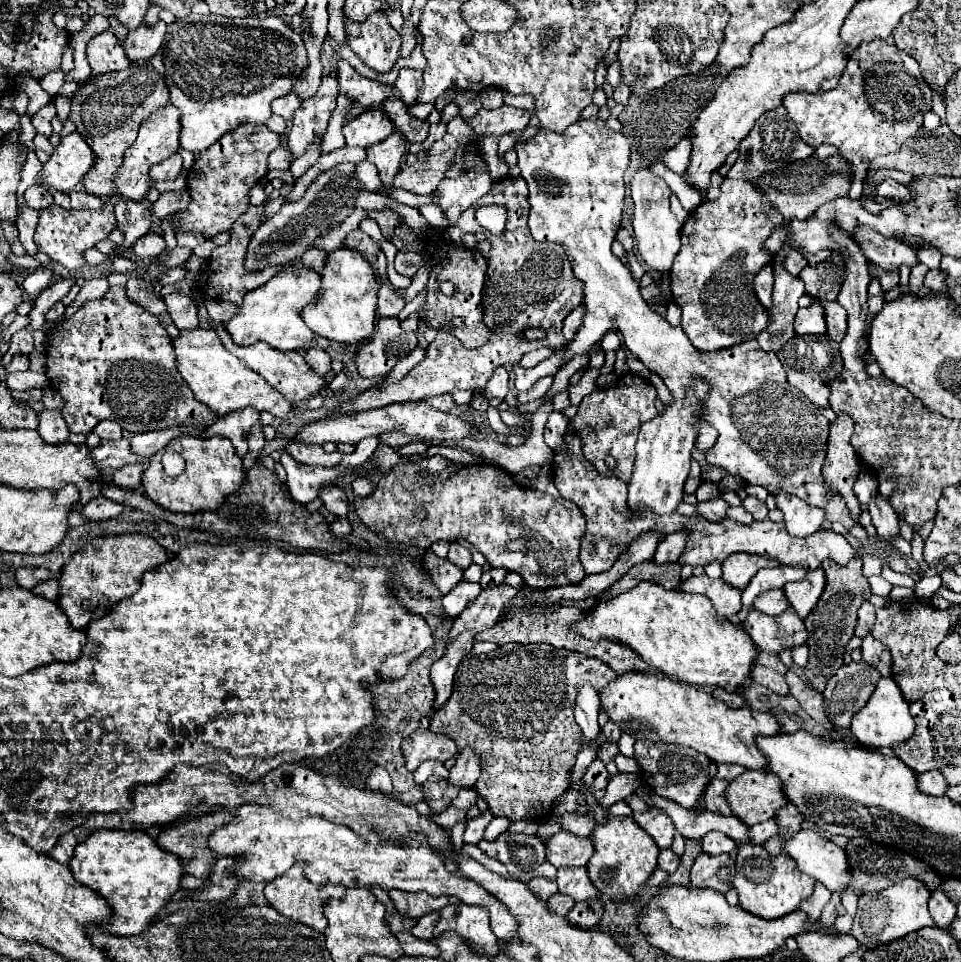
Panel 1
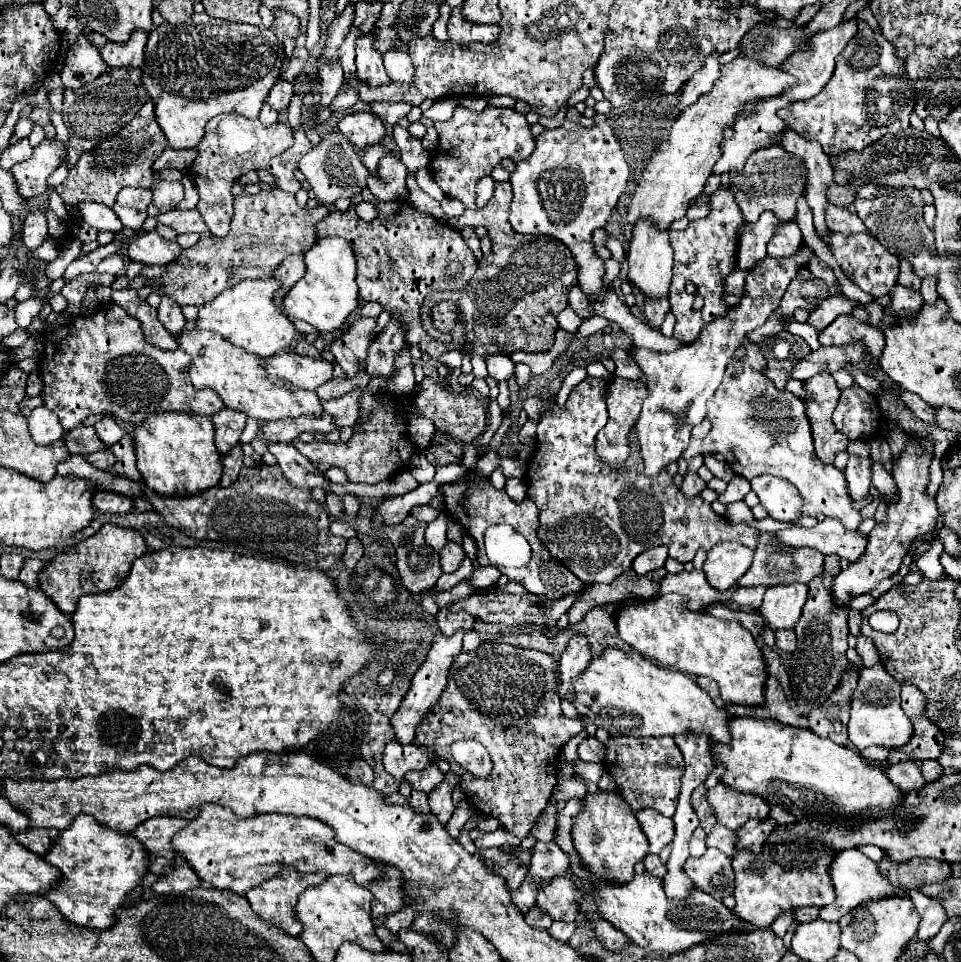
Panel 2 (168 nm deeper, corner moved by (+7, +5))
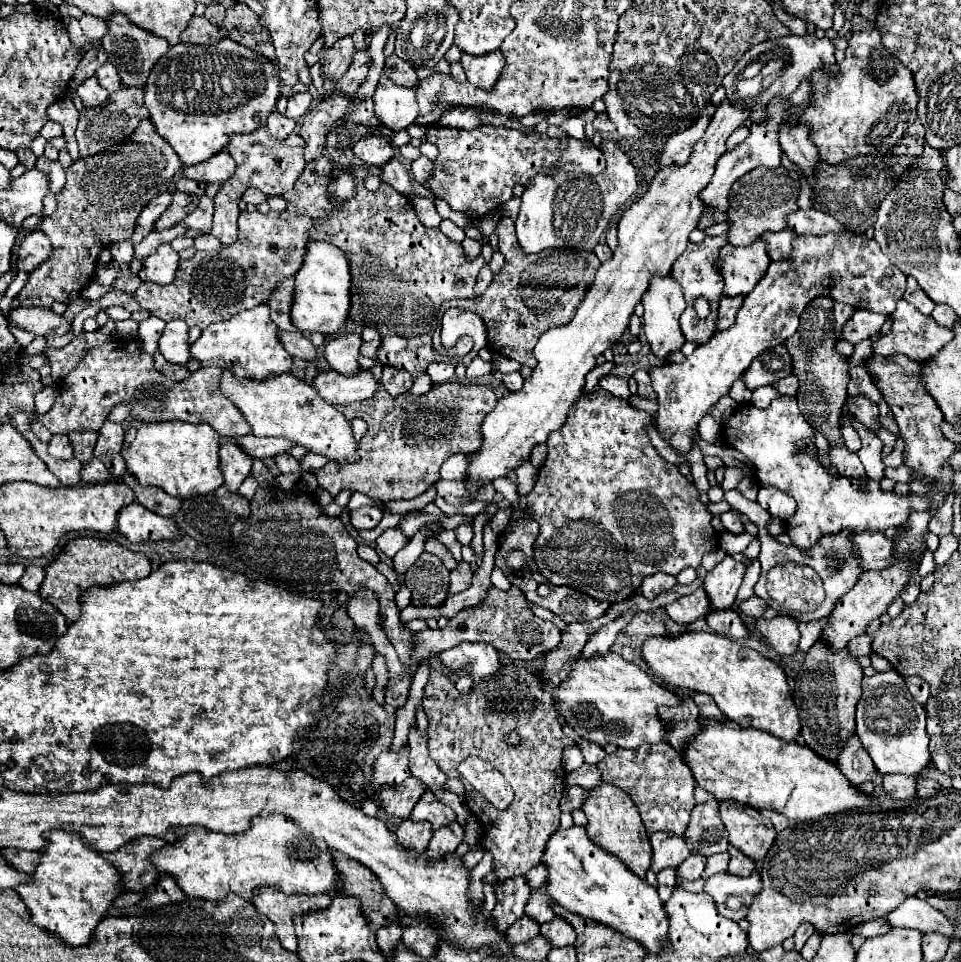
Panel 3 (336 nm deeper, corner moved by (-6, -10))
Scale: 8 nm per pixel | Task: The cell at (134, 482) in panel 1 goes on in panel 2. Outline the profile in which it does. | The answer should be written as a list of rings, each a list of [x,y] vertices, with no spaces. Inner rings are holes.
[[[100,450],[100,452],[92,452],[90,456],[86,456],[86,460],[92,464],[92,466],[96,466],[96,468],[100,468],[100,470],[112,470],[112,466],[114,466],[114,454],[110,452],[110,450]]]

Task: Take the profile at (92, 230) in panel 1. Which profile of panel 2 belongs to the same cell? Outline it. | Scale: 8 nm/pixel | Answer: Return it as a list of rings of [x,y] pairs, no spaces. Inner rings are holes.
[[[30,212],[22,222],[22,244],[28,250],[38,248],[44,242],[44,232],[46,232],[44,212]]]

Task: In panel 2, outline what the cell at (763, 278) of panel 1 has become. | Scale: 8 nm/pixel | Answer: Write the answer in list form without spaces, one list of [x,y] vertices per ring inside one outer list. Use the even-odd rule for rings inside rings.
[[[734,270],[728,278],[726,278],[726,304],[738,304],[742,294],[744,294],[744,278],[746,278],[746,270]]]

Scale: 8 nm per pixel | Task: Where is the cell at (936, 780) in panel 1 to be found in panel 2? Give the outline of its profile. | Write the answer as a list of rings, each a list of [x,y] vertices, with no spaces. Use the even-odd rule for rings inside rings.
[[[912,760],[900,762],[900,764],[892,764],[884,768],[888,778],[892,780],[894,786],[898,786],[902,792],[910,792],[910,790],[918,790],[926,784],[926,780],[922,778],[920,766]]]

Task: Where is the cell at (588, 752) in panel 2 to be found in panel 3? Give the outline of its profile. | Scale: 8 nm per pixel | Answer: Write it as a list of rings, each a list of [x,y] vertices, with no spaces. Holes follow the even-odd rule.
[[[581,765],[581,769],[577,769],[575,773],[569,773],[567,775],[567,785],[581,785],[585,789],[593,789],[601,783],[601,771],[597,765]]]

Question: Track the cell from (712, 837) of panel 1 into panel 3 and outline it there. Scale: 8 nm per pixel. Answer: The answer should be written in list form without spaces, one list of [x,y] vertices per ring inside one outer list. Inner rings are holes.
[[[693,853],[685,863],[681,863],[681,865],[677,867],[679,881],[681,881],[681,879],[687,879],[687,881],[701,879],[701,875],[703,875],[703,871],[705,871],[705,861],[707,861],[705,855]]]

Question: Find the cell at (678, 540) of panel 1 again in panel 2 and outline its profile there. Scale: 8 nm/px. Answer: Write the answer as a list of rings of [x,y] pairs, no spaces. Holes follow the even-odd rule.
[[[658,546],[654,550],[646,550],[640,556],[636,556],[636,560],[632,564],[632,570],[638,572],[638,576],[644,576],[644,574],[664,566],[666,558],[668,558],[668,548],[666,546]]]

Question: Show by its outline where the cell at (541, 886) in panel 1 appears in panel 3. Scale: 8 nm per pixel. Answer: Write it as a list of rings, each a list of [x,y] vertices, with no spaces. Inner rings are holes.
[[[523,915],[517,923],[513,923],[509,929],[507,929],[507,935],[511,939],[513,945],[517,943],[525,943],[529,941],[531,937],[535,937],[539,933],[539,923],[533,919],[527,919],[527,915]]]

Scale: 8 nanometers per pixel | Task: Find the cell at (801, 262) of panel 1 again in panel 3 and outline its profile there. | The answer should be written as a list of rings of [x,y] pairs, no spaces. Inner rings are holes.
[[[783,229],[783,231],[777,231],[777,233],[763,235],[763,239],[769,243],[767,253],[771,255],[771,259],[773,261],[783,261],[783,259],[791,257],[791,247],[793,247],[795,237],[799,237],[799,235],[791,229]]]

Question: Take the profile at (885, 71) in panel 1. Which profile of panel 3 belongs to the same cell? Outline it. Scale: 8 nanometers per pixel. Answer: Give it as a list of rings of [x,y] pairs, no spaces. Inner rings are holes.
[[[855,11],[853,17],[853,37],[849,39],[849,47],[845,51],[845,61],[841,65],[825,65],[825,69],[819,69],[811,75],[811,81],[815,81],[815,103],[811,109],[807,109],[801,115],[801,123],[811,127],[811,141],[819,147],[821,159],[827,163],[843,163],[857,155],[915,155],[919,157],[923,153],[925,145],[925,129],[917,119],[917,103],[919,95],[915,89],[915,81],[911,71],[887,51],[881,43],[881,35],[875,27],[875,23],[865,21],[859,11]],[[827,71],[837,71],[839,77],[835,79],[823,79]]]

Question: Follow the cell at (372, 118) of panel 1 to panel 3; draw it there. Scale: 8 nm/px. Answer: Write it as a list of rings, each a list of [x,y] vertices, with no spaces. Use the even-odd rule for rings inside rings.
[[[365,135],[365,137],[361,137],[355,143],[353,151],[367,165],[379,165],[379,167],[383,167],[387,161],[393,159],[391,141],[387,137],[383,137],[383,135]]]

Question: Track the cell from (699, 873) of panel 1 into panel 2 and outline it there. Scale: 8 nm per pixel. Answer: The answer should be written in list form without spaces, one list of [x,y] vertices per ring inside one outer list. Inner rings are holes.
[[[708,848],[700,858],[688,858],[684,870],[700,890],[722,900],[734,892],[734,872],[730,862],[732,858],[724,852]]]

